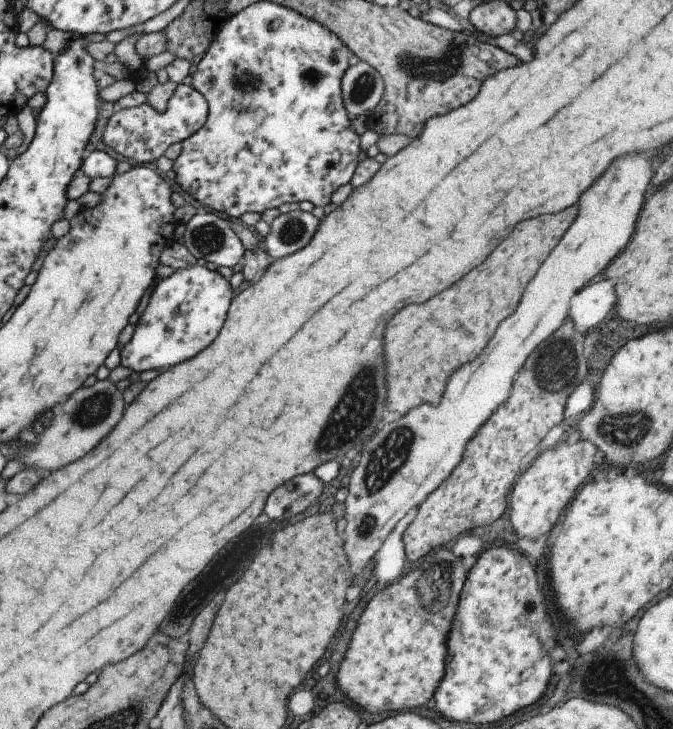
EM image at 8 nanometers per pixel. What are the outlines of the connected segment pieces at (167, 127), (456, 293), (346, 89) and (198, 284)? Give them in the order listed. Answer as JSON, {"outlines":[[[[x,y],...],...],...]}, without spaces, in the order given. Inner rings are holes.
{"outlines":[[[[178,83],[175,92],[167,100],[166,108],[161,113],[155,112],[147,104],[114,112],[109,117],[103,136],[103,144],[113,149],[126,160],[139,164],[155,163],[165,153],[167,146],[189,138],[205,123],[208,107],[203,96],[191,86]]],[[[569,206],[557,214],[519,222],[509,236],[493,248],[489,258],[473,268],[463,280],[457,280],[453,286],[423,304],[405,306],[393,316],[393,320],[389,320],[383,334],[385,408],[389,412],[405,414],[423,402],[437,404],[453,370],[479,356],[501,318],[507,318],[515,310],[527,282],[555,248],[575,214],[577,206]]],[[[367,62],[347,66],[341,76],[341,100],[349,118],[366,115],[380,102],[383,80]]],[[[197,264],[175,270],[155,286],[131,339],[120,348],[121,366],[131,370],[155,370],[195,356],[221,330],[231,298],[229,282],[217,270]]]]}

